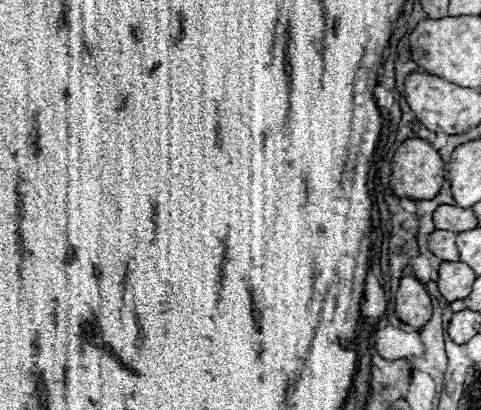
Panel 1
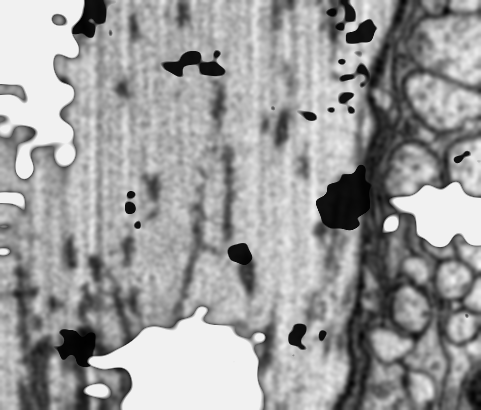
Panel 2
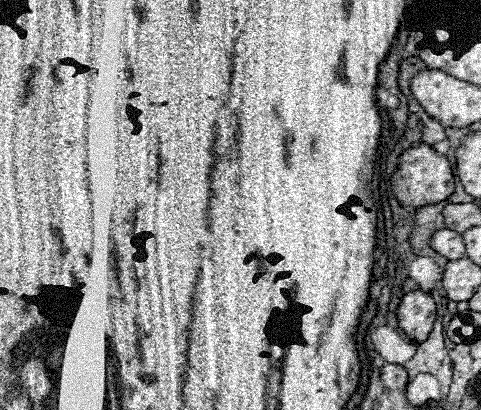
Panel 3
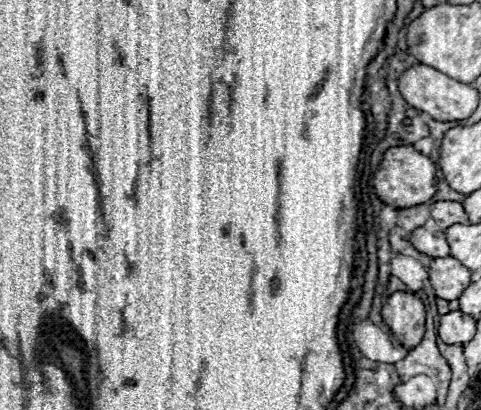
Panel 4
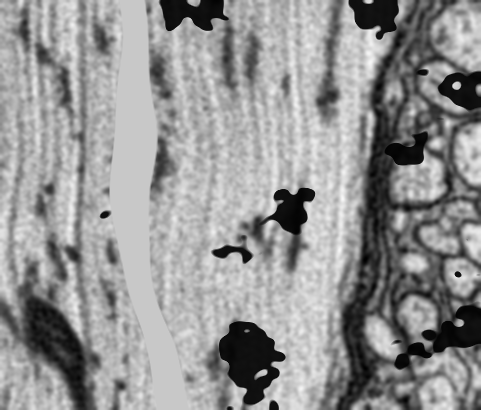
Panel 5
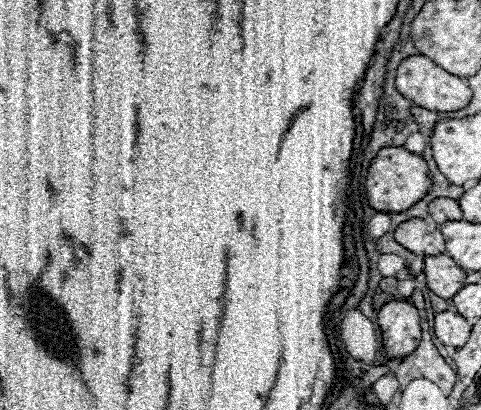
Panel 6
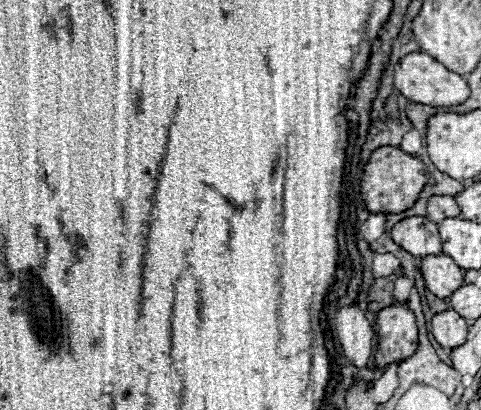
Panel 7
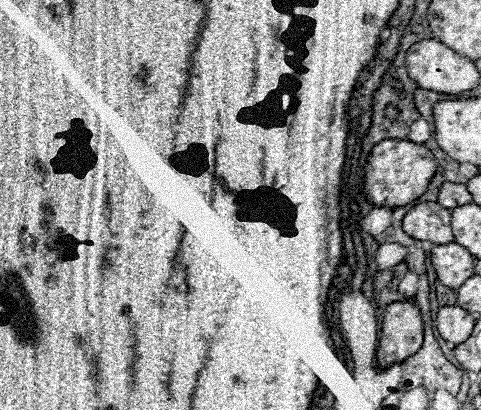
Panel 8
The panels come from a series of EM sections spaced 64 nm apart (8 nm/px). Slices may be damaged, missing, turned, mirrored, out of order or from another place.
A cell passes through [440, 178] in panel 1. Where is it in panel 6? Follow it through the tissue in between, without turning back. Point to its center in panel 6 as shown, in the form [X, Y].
[398, 180]

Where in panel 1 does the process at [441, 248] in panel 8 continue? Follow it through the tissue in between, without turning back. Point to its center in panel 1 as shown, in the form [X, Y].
[456, 281]

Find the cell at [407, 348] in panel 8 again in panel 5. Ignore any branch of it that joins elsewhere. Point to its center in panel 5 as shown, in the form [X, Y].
[418, 315]

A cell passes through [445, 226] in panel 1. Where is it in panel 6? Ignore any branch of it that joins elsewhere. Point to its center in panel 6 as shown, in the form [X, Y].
[442, 210]

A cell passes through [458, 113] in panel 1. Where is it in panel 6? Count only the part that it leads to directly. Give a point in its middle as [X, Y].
[424, 82]

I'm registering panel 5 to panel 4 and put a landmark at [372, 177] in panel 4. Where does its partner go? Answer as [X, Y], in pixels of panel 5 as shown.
[389, 176]

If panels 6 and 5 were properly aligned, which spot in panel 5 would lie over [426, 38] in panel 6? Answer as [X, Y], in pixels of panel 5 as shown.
[445, 36]

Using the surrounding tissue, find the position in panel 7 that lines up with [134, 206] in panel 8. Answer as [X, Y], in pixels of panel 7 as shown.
[145, 197]

